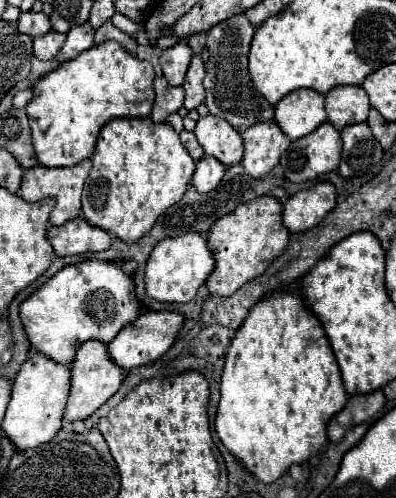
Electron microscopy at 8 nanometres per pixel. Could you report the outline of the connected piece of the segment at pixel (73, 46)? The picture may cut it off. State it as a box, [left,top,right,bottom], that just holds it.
[58,22,96,62]

